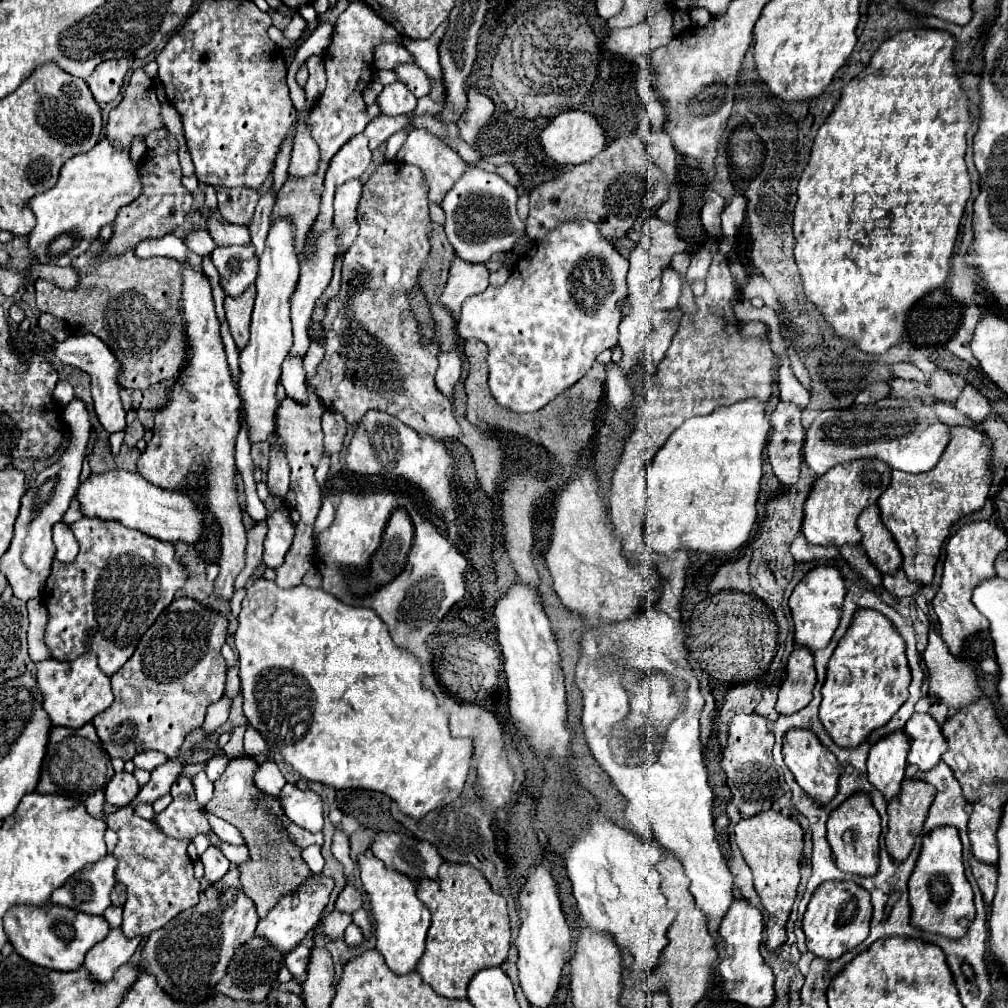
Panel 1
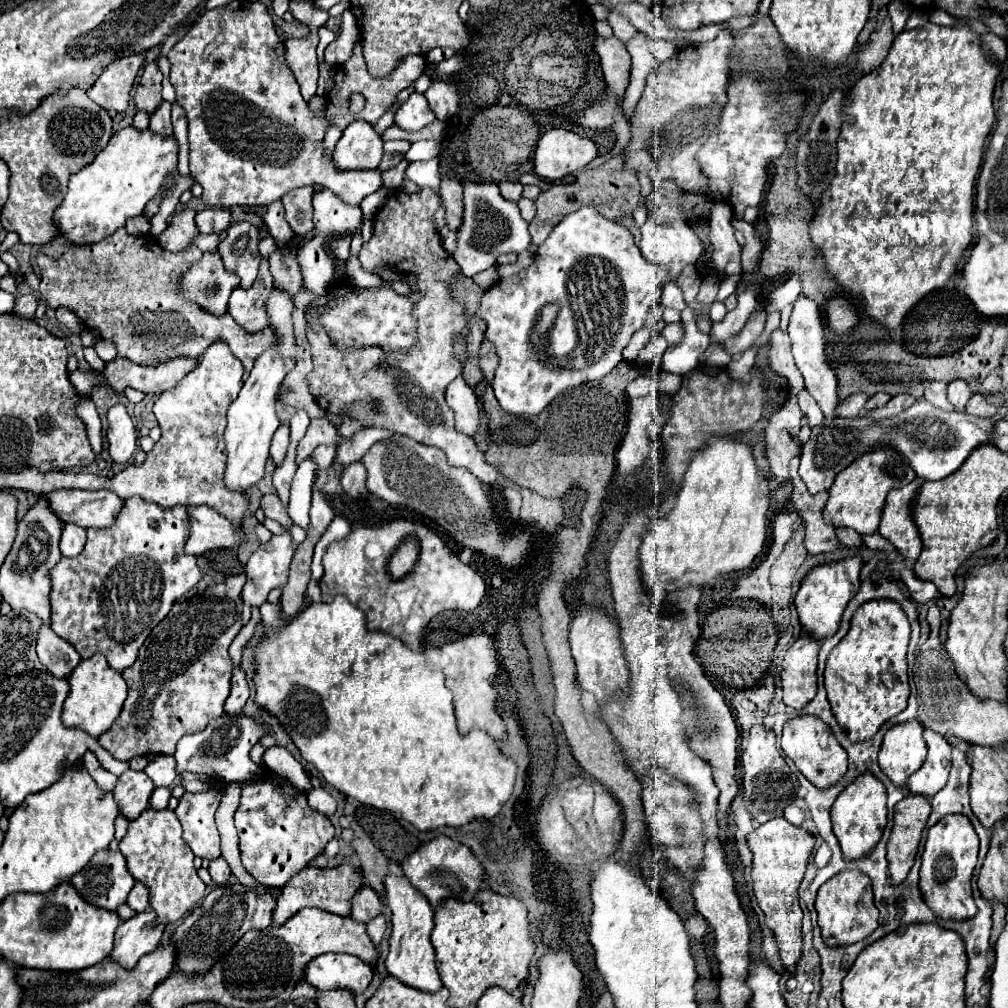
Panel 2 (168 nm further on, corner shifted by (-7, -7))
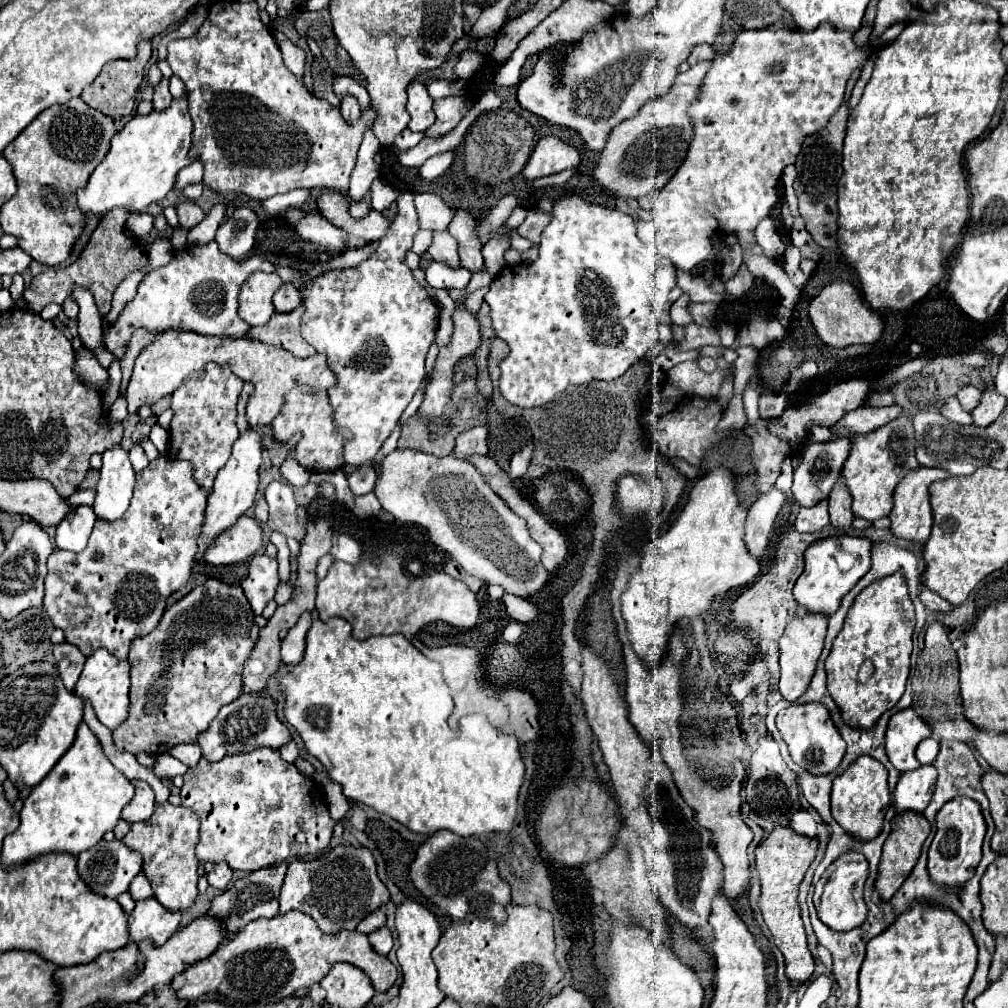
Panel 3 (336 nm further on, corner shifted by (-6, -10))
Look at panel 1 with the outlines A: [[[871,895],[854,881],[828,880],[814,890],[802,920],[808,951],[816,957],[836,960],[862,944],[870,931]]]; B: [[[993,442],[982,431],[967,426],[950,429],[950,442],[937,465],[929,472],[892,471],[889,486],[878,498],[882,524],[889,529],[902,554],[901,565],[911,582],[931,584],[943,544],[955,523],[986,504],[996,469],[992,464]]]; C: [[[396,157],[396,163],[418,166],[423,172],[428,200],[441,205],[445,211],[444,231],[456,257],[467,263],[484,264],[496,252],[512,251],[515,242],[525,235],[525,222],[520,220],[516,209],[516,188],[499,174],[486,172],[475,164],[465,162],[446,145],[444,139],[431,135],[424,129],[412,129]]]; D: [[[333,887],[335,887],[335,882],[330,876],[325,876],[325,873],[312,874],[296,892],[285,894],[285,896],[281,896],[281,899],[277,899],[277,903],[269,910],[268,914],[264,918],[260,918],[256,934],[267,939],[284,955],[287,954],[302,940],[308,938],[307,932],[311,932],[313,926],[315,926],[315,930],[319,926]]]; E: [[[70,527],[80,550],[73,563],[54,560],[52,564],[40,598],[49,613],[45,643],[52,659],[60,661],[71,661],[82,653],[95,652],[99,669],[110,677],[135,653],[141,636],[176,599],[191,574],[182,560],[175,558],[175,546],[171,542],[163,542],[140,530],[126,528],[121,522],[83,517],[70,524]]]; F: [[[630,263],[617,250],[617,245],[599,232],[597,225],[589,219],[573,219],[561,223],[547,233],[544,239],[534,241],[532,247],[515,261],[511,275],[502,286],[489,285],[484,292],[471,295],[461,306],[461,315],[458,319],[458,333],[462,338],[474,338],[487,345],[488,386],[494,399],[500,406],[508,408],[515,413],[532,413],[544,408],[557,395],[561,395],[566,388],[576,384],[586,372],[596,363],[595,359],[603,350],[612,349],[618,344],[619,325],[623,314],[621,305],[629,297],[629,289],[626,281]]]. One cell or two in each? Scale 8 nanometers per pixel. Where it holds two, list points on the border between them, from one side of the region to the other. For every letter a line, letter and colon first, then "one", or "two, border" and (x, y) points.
A: one
B: one
C: two, border (467, 163), (466, 168), (446, 192), (440, 204)
D: one
E: one
F: one

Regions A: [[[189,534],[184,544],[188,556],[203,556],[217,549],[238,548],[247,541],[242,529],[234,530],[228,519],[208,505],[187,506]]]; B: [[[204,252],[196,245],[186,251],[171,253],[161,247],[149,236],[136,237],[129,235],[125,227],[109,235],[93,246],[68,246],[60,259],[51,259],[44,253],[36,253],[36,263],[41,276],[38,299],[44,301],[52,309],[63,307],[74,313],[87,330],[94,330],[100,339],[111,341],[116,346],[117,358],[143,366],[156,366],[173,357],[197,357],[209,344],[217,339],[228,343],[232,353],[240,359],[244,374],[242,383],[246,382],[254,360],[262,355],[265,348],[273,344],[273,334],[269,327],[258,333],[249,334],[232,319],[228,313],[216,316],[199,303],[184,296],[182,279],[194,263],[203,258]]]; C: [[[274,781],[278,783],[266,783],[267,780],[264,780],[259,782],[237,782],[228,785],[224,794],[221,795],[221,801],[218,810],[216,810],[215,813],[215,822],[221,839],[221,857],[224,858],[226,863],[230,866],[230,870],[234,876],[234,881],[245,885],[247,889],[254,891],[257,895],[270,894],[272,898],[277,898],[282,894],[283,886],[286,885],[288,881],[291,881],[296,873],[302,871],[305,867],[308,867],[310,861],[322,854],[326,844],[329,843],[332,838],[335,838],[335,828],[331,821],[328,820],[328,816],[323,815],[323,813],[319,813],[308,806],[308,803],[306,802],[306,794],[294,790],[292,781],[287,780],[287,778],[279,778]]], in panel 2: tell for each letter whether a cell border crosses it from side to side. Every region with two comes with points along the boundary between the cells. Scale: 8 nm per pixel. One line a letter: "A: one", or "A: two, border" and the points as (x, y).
A: one
B: one
C: two, border (243, 782), (239, 804), (234, 814), (241, 863), (260, 882), (282, 888)

